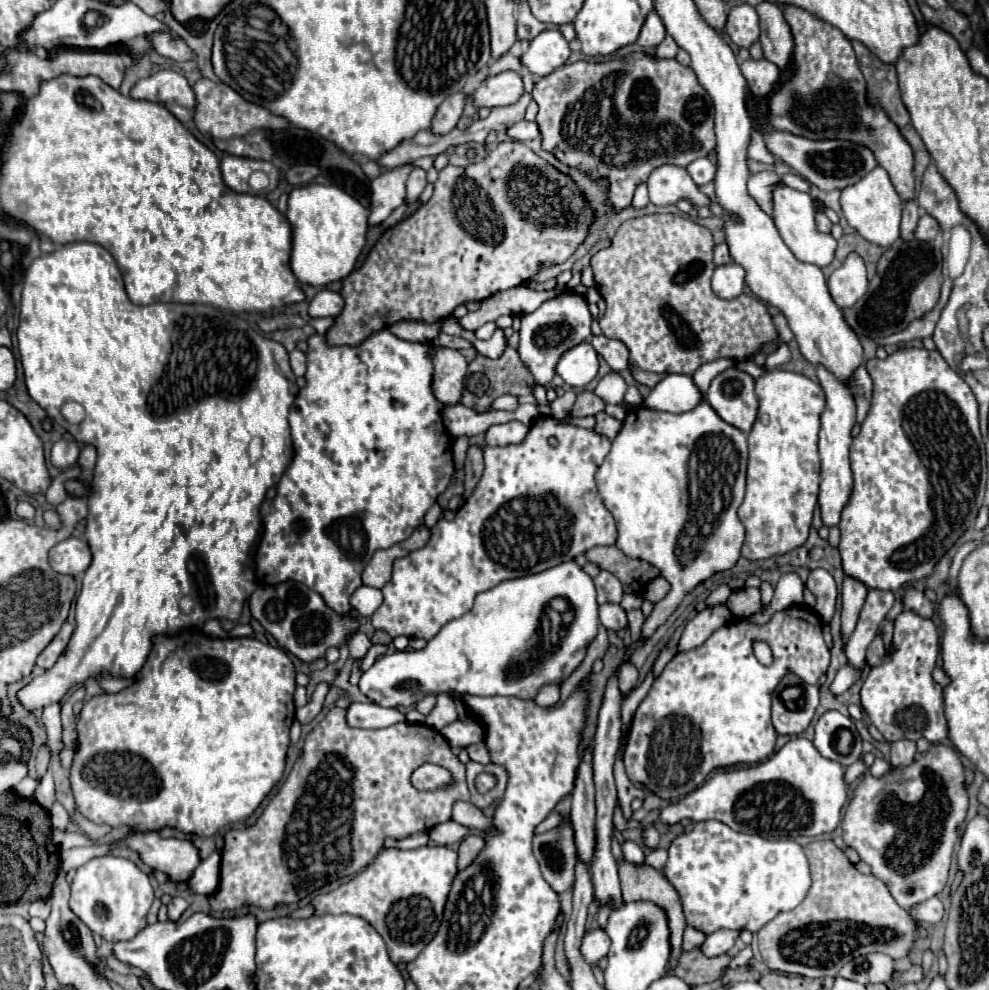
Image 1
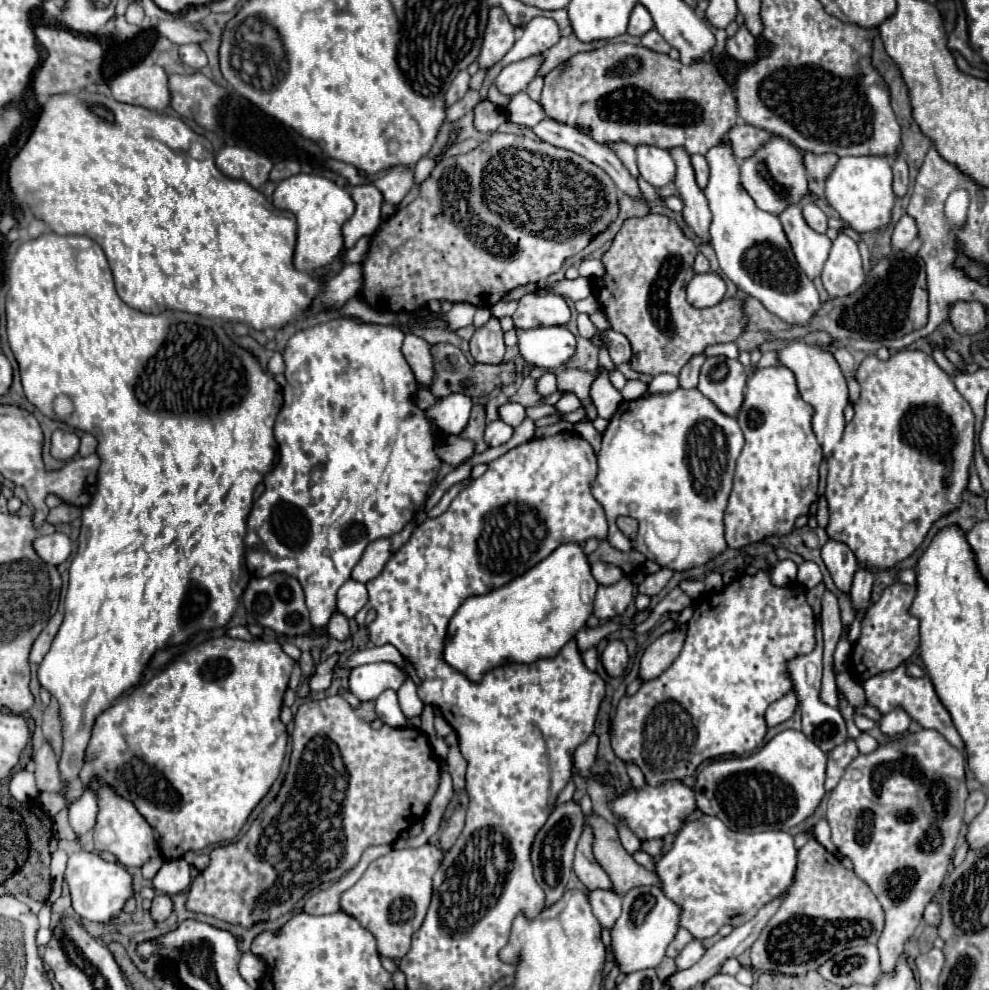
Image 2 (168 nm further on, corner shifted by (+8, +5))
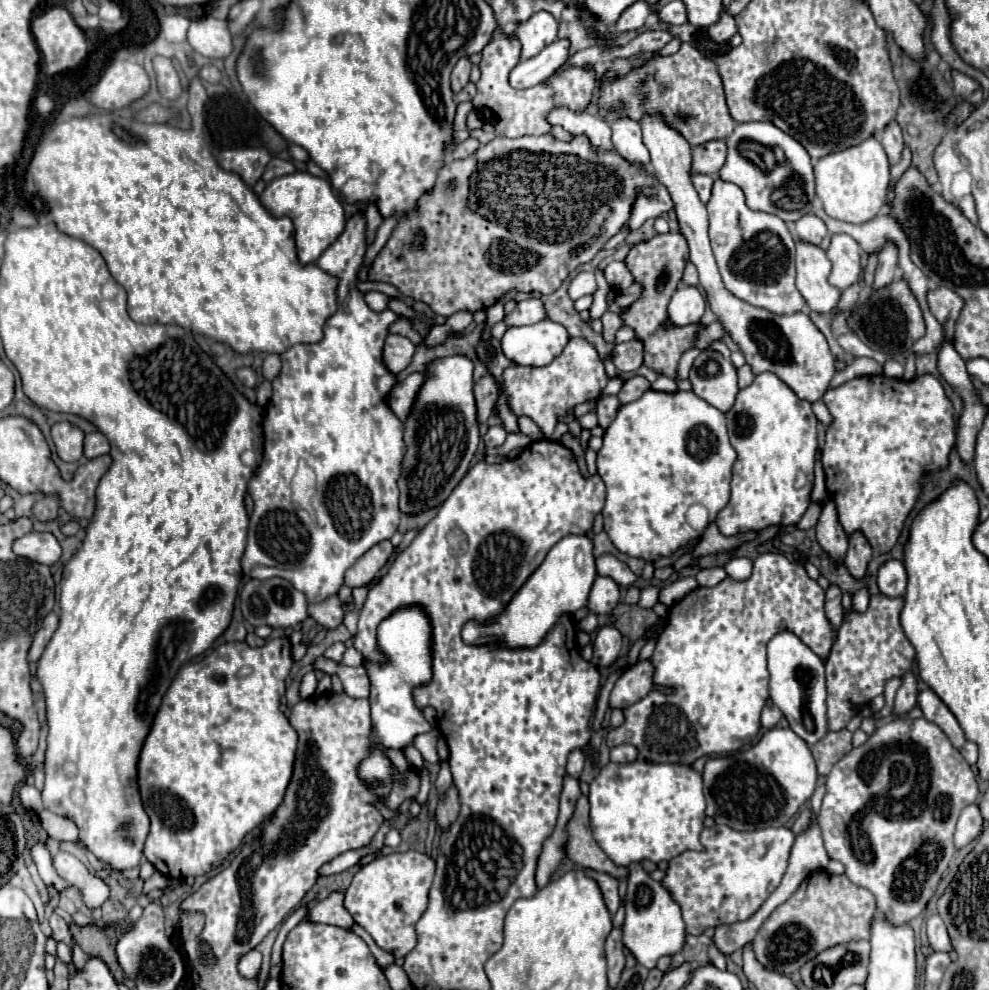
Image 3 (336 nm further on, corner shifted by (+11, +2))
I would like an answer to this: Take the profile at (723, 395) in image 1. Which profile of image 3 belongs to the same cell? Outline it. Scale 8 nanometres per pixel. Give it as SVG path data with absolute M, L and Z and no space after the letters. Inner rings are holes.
M704 350L696 360L690 370L690 382L692 390L696 396L712 404L714 408L728 412L734 406L736 394L738 394L738 376L736 368L732 366L730 360L724 360L722 354L714 350ZM708 362L718 364L716 374L708 374L704 368Z

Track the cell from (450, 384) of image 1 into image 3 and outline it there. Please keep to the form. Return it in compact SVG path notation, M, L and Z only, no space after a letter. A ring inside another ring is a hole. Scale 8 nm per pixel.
M390 334L386 338L386 346L384 346L384 364L388 366L390 372L400 374L406 366L410 366L412 356L414 356L414 344L398 334Z

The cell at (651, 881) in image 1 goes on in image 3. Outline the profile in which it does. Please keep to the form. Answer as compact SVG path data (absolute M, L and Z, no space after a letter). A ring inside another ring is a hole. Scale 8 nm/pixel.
M580 796L576 804L574 818L568 822L568 834L570 840L566 852L576 866L592 868L596 872L606 872L618 880L630 876L628 868L618 868L618 864L610 864L610 858L602 852L602 848L598 848L598 842L590 832L590 804L586 796Z

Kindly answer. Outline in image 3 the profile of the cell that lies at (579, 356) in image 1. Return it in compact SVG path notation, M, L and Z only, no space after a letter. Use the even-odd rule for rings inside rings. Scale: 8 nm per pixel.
M540 320L532 326L512 326L502 338L502 352L520 366L546 366L566 346L568 332L562 324Z

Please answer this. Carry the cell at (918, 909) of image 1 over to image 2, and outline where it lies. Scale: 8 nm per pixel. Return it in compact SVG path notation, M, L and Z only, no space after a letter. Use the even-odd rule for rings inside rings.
M929 903L927 909L925 909L923 919L925 919L931 927L939 927L939 923L941 923L941 909L939 909L939 905L937 905L937 903Z

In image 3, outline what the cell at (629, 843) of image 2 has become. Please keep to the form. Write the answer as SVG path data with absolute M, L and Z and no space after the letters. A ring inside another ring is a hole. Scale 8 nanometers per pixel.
M632 864L626 894L626 918L622 926L622 944L634 954L638 964L654 968L662 956L674 956L676 952L680 952L684 940L686 932L680 906L672 900L670 892L660 882L650 880L640 864Z

